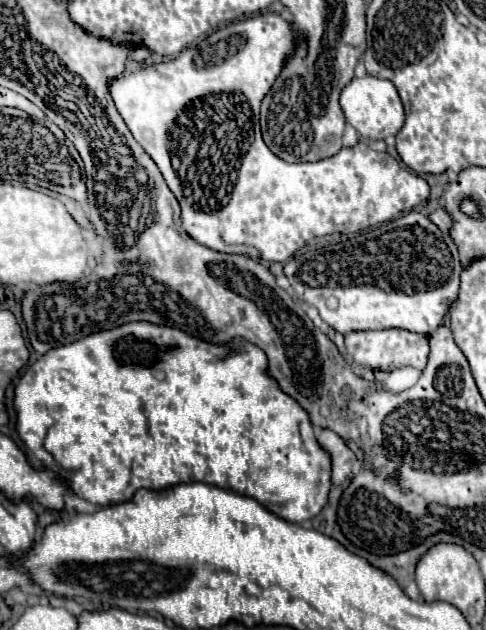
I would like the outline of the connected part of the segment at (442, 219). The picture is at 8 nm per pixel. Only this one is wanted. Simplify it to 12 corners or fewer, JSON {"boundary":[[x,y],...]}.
{"boundary":[[448,212],[430,214],[430,220],[442,230],[448,232],[452,218]]}

